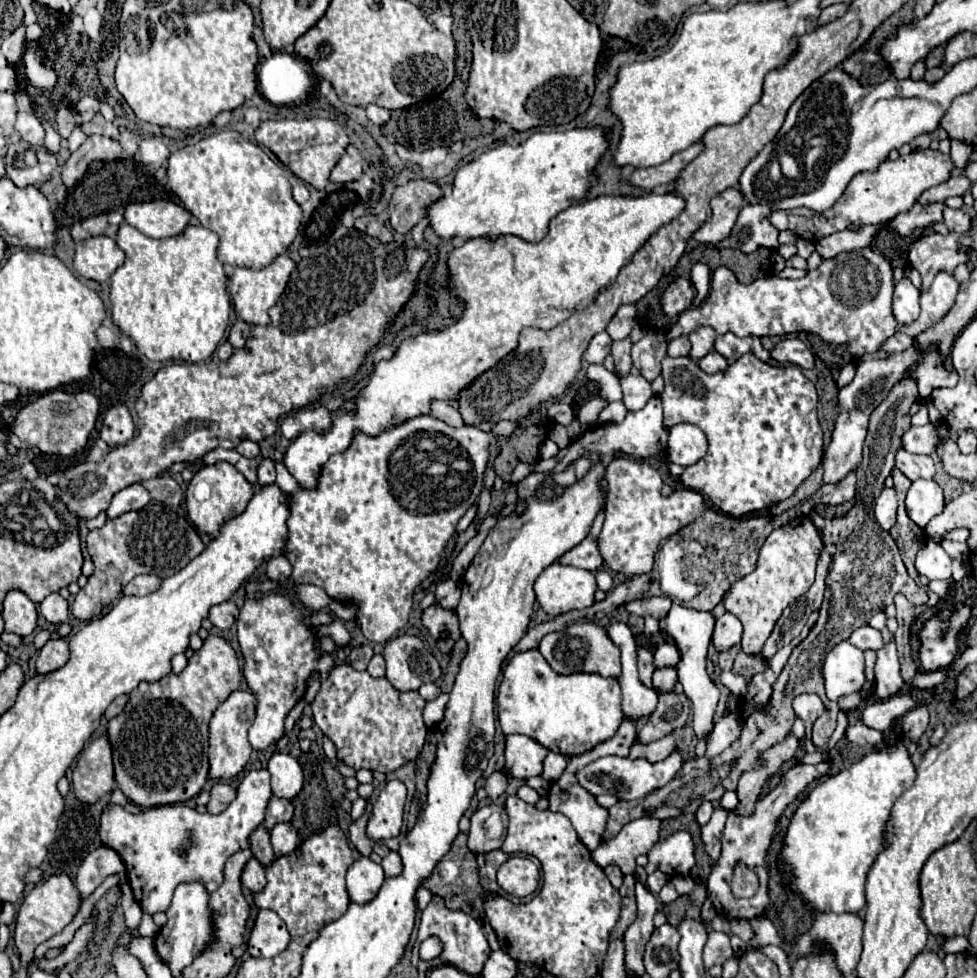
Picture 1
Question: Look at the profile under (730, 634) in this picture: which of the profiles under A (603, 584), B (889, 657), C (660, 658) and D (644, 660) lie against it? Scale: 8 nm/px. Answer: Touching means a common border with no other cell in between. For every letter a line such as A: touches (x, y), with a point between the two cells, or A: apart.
A: apart
B: apart
C: apart
D: apart

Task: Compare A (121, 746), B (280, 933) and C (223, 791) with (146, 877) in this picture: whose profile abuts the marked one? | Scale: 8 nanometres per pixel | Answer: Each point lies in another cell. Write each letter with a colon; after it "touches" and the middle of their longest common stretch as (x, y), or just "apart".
A: touches (162, 805)
B: apart
C: touches (227, 806)

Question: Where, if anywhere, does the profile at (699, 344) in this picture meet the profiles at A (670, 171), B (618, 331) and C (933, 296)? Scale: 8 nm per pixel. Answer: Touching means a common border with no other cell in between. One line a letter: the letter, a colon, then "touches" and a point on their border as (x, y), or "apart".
A: apart
B: apart
C: touches (704, 325)

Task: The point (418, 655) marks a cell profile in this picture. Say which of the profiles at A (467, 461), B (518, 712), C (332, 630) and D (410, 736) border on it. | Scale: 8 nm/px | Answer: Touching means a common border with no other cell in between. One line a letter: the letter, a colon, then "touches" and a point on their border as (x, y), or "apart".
A: touches (394, 636)
B: apart
C: apart
D: touches (397, 689)

